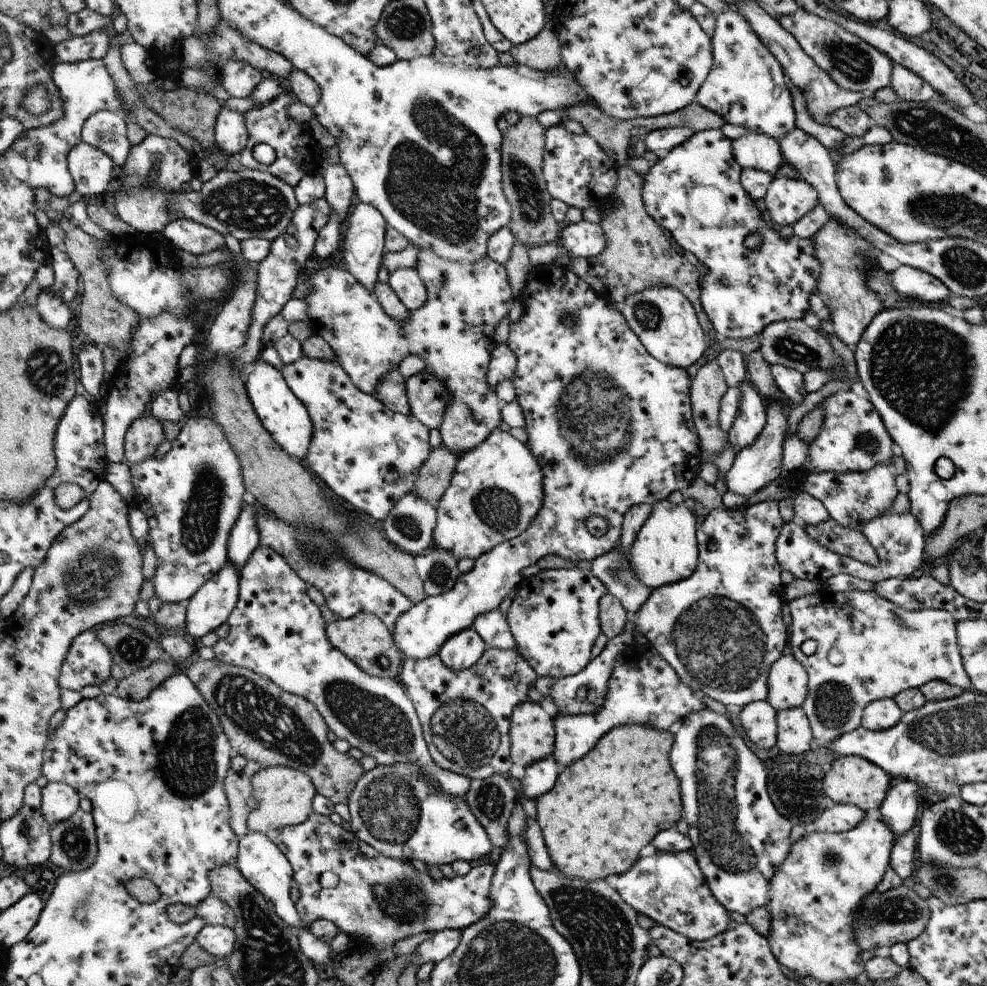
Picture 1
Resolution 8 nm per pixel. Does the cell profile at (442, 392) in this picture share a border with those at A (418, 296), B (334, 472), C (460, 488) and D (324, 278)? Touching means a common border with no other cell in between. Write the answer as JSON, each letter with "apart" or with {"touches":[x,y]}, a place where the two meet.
{"A":"apart","B":{"touches":[419,420]},"C":"apart","D":{"touches":[448,390]}}

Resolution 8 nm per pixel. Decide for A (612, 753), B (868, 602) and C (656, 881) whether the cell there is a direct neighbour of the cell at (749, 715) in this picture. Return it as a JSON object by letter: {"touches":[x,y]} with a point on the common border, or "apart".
{"A":"apart","B":"apart","C":"apart"}

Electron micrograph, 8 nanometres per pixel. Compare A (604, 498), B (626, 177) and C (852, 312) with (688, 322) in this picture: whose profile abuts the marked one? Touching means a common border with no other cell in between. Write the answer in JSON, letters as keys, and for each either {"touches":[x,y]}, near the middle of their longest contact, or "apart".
{"A":{"touches":[644,344]},"B":{"touches":[681,292]},"C":"apart"}

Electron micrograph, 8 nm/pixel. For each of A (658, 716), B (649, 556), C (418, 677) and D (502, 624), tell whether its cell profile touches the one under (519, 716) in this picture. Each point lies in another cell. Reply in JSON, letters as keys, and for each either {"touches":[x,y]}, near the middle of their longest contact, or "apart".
{"A":{"touches":[555,734]},"B":"apart","C":{"touches":[508,733]},"D":"apart"}

